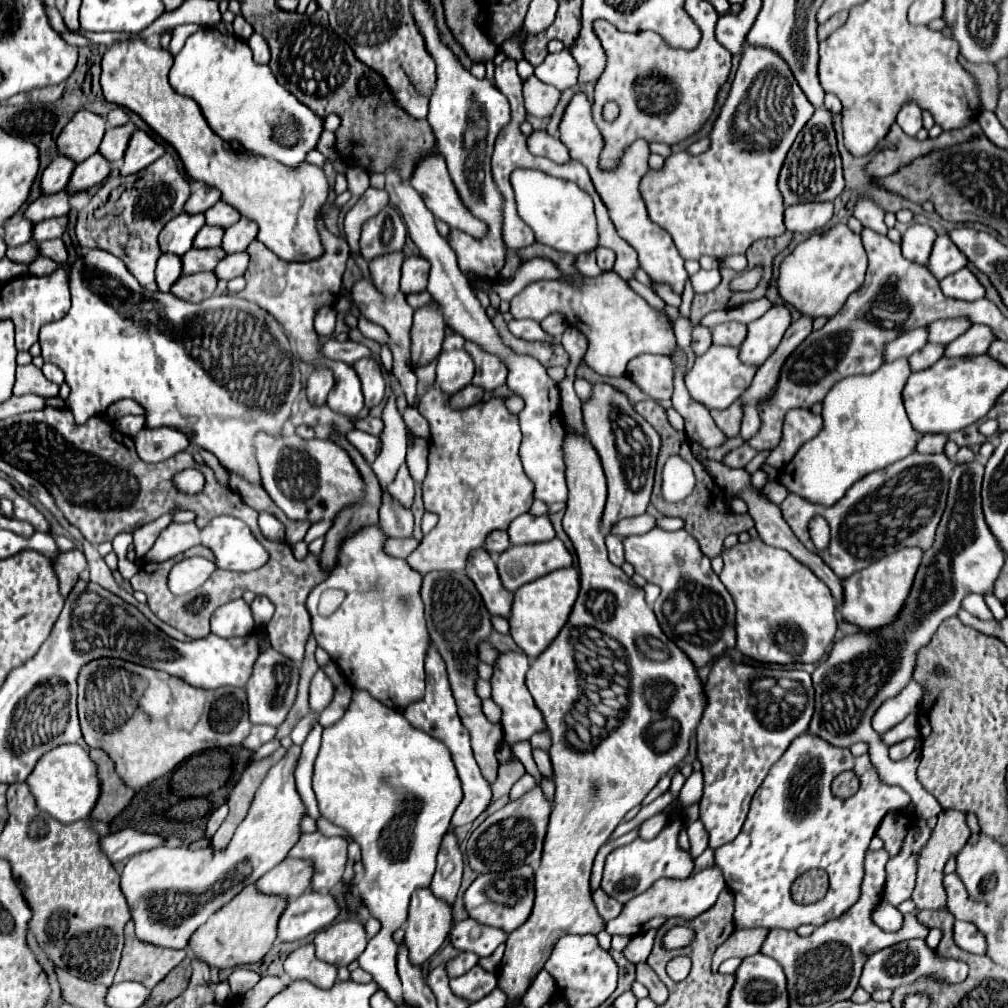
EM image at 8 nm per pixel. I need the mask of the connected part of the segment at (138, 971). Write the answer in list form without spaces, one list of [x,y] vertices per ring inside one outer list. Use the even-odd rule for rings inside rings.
[[[133,922],[125,926],[125,948],[119,970],[115,974],[115,982],[133,980],[145,984],[145,988],[153,988],[161,982],[169,970],[173,970],[185,958],[185,950],[169,950],[145,944],[135,938]]]

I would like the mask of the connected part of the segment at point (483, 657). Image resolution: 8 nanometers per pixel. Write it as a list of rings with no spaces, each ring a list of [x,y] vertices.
[[[483,642],[481,646],[477,646],[477,658],[481,660],[481,662],[485,662],[485,664],[493,664],[495,662],[495,658],[497,658],[497,650],[489,644],[489,642]]]

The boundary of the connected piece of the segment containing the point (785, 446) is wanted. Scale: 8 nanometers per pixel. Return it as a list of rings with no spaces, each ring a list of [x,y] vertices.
[[[791,410],[785,418],[783,438],[779,446],[771,452],[771,456],[765,460],[765,464],[773,468],[785,466],[807,440],[819,434],[821,428],[823,428],[821,416],[815,416],[809,410]]]

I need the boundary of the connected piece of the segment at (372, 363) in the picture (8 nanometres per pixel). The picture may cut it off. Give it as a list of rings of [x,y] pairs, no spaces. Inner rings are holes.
[[[359,360],[353,364],[355,372],[359,374],[361,380],[361,388],[363,388],[363,396],[365,396],[365,406],[371,410],[373,406],[377,406],[383,398],[385,398],[385,376],[383,376],[383,368],[377,360]]]

